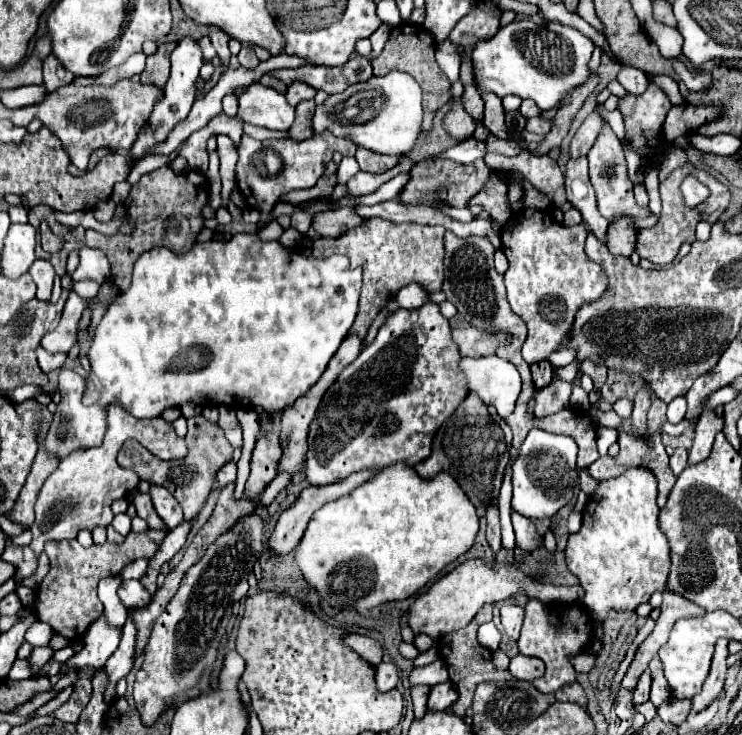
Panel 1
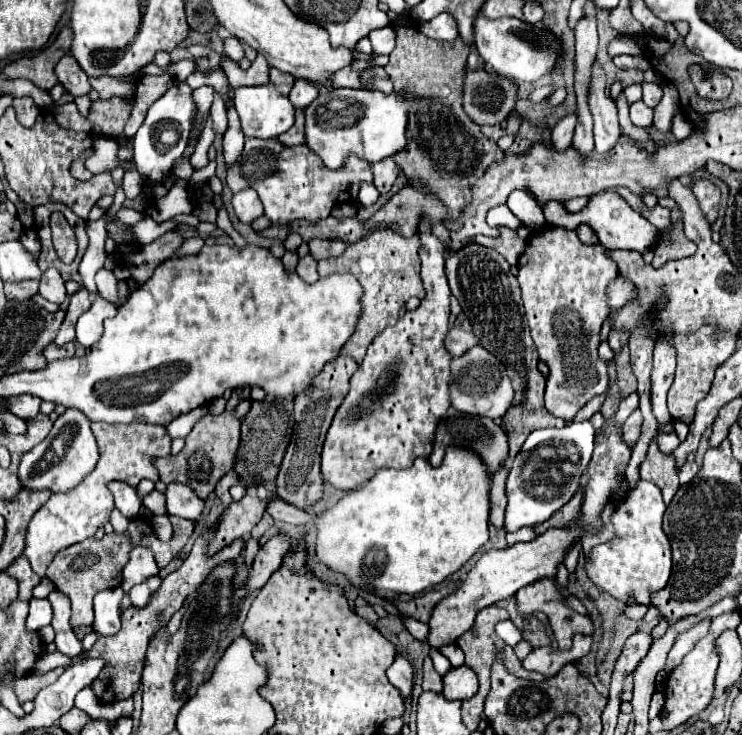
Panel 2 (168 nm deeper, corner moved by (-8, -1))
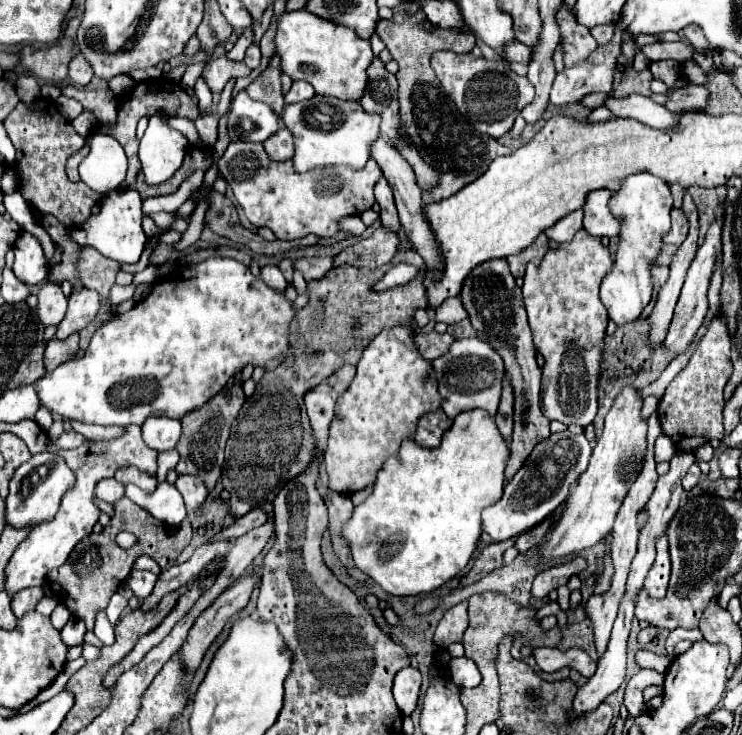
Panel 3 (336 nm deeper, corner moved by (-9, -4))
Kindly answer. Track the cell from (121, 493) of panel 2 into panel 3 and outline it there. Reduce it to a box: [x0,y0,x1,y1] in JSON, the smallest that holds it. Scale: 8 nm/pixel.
[95,479,125,503]

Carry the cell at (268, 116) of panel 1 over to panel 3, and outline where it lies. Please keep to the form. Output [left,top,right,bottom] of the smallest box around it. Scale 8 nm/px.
[229,91,281,141]

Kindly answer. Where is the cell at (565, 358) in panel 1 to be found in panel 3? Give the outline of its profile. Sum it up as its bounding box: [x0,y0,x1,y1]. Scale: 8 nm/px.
[601,173,673,327]

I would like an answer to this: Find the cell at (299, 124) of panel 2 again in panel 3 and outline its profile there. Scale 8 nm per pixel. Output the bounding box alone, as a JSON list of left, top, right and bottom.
[265,129,295,161]

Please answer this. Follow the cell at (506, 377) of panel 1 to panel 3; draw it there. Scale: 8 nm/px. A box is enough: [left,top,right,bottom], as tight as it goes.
[433,339,503,419]

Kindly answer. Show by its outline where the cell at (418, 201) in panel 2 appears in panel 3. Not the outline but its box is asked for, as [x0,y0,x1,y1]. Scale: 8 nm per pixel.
[335,227,401,267]

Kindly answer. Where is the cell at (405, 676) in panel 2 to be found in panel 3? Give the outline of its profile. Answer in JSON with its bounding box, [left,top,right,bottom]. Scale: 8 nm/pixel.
[393,667,421,717]

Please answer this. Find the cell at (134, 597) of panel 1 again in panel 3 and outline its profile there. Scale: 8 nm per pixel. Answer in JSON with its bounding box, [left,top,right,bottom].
[127,571,157,599]

